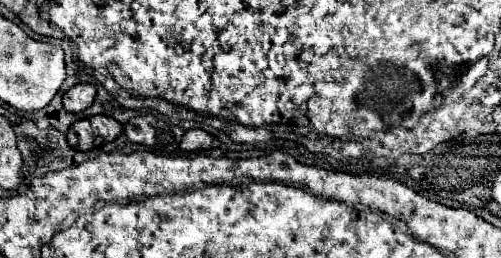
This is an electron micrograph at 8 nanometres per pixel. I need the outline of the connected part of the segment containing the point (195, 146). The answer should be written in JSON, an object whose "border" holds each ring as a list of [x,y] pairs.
{"border":[[[194,128],[194,130],[188,130],[180,142],[180,150],[182,152],[200,152],[200,150],[210,150],[210,148],[216,148],[220,146],[220,142],[210,136],[208,132],[200,130],[200,128]]]}

